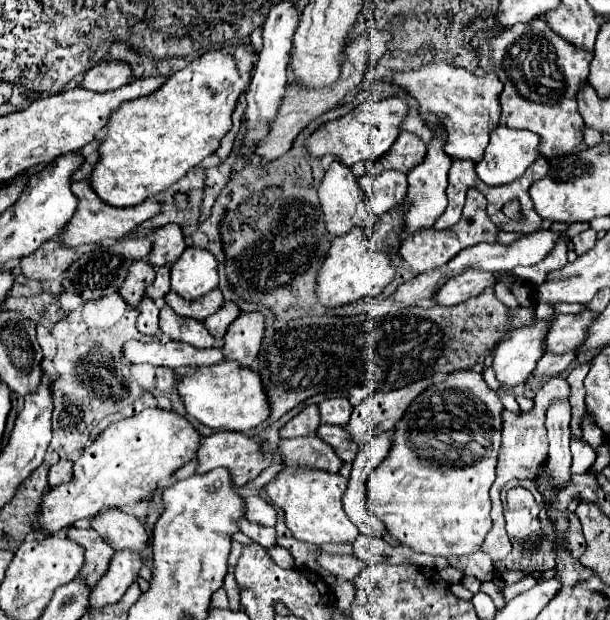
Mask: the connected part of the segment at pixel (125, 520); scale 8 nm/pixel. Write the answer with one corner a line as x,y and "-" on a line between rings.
106,510
92,518
92,528
106,538
114,550
134,550
146,562
150,562
150,534
132,514
122,510

